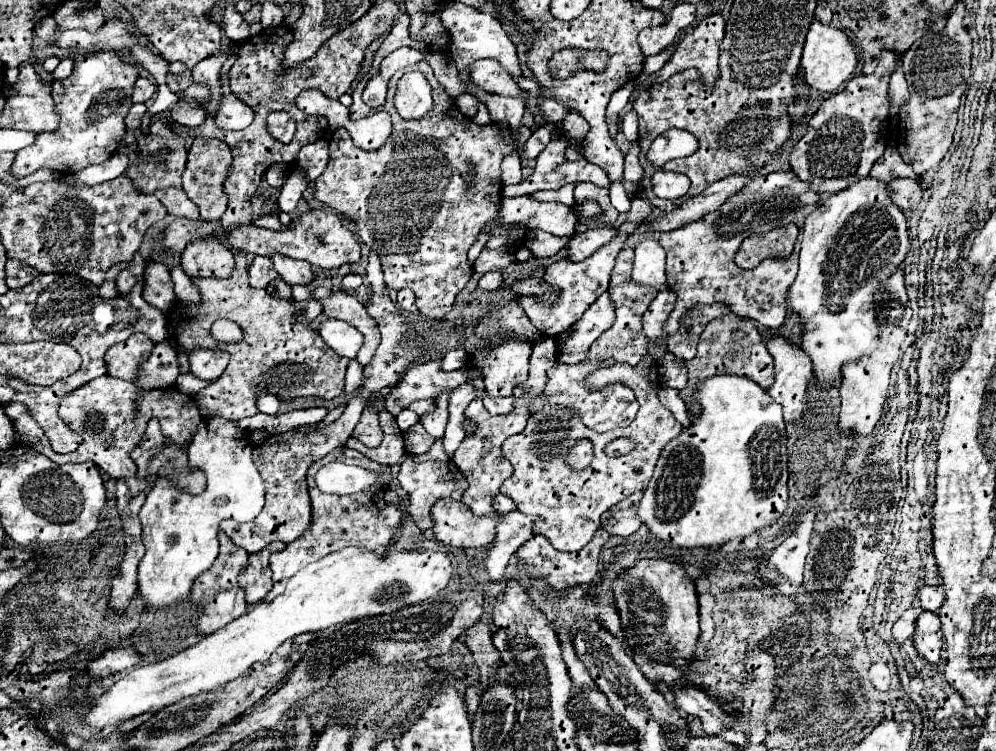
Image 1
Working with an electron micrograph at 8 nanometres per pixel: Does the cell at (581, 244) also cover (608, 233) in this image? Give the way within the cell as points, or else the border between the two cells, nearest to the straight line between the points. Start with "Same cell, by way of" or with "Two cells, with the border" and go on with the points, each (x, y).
Same cell, by way of (594, 242)

